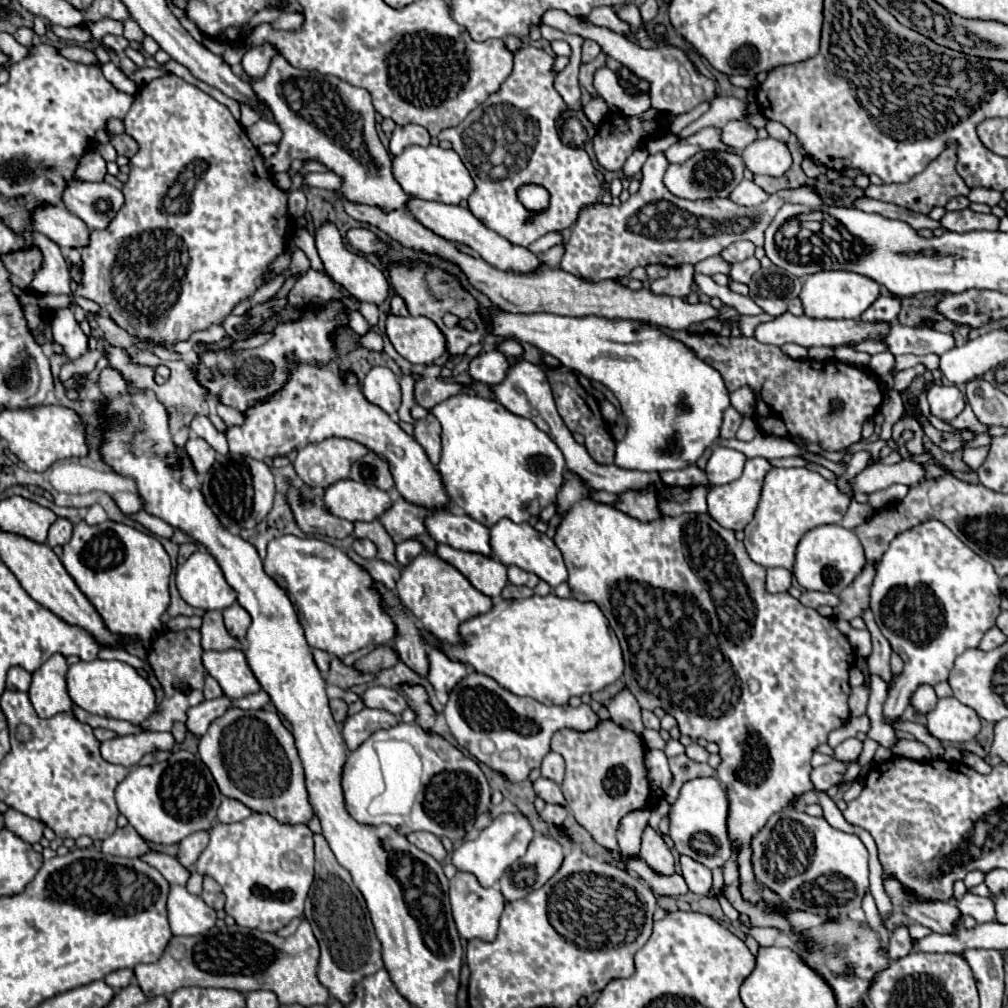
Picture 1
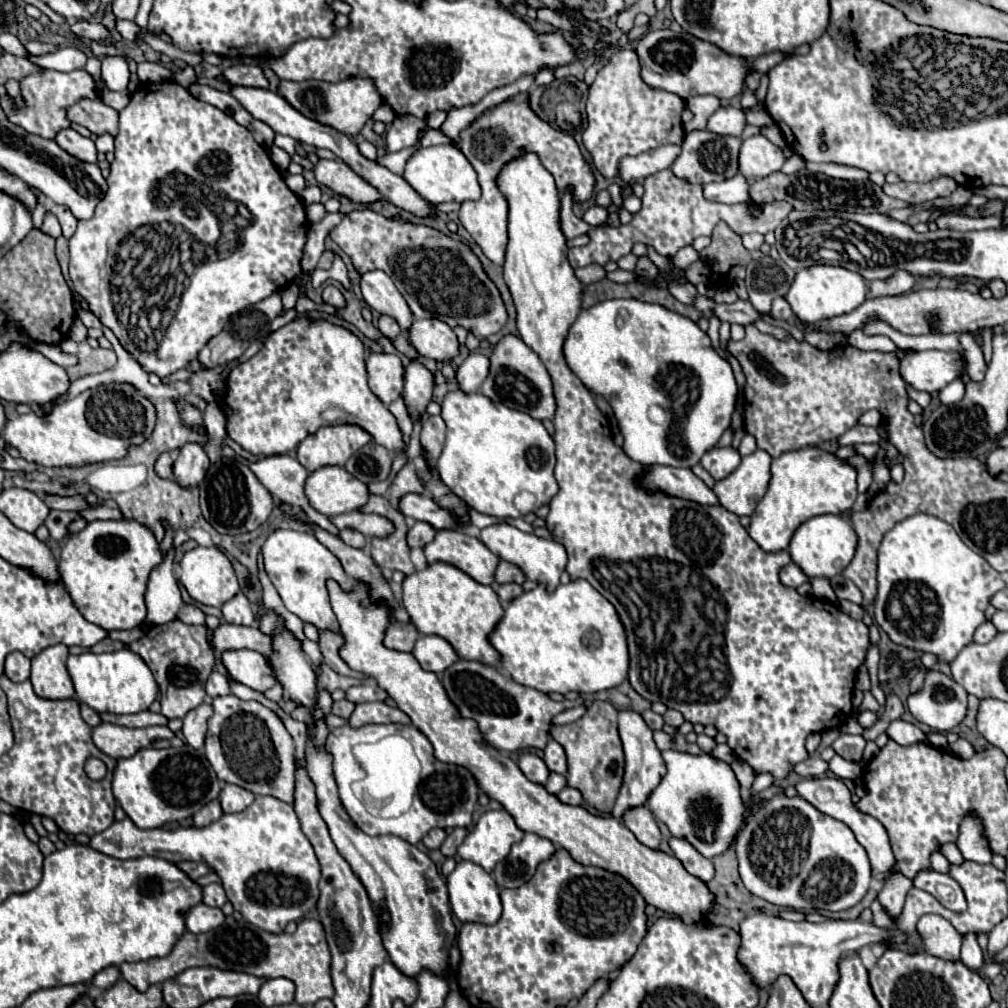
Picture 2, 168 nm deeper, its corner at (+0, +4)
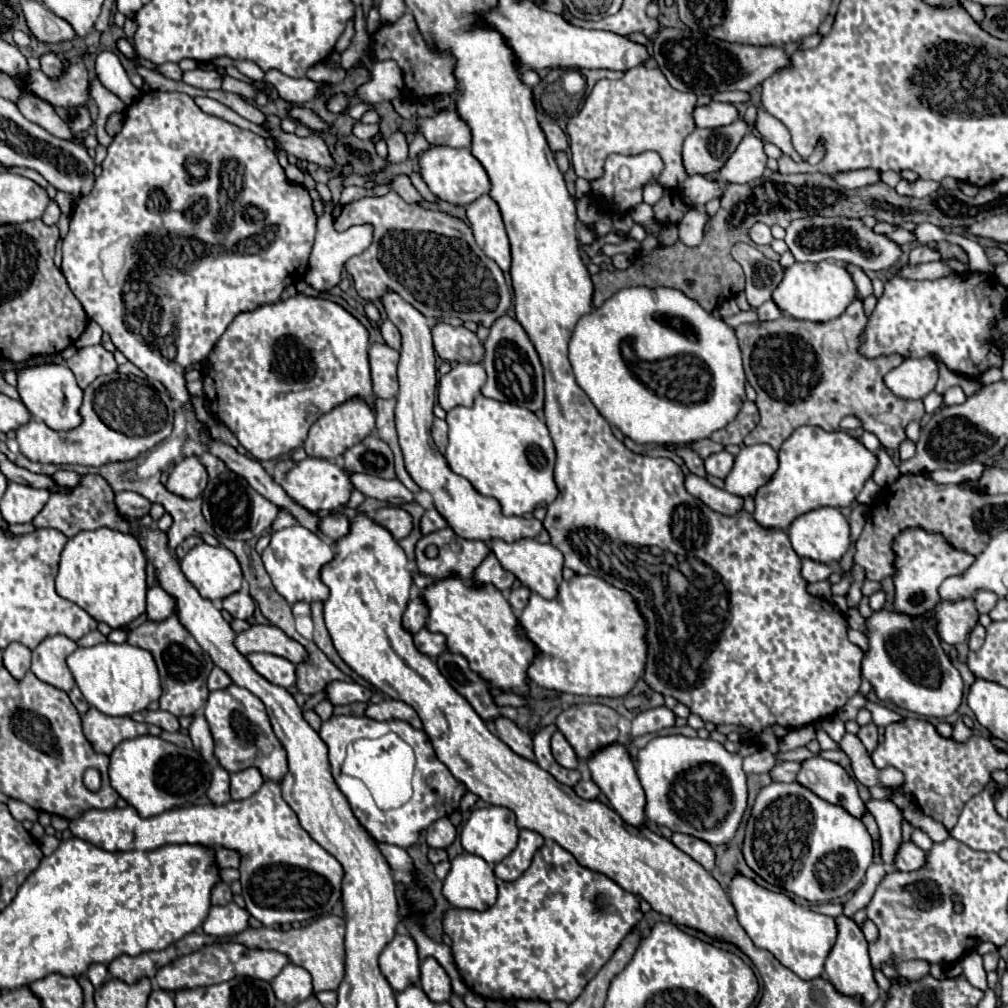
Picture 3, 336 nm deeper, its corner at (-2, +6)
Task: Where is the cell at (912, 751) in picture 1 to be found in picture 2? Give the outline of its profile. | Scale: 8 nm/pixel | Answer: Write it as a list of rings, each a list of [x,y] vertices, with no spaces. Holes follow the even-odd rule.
[[[892,720],[886,734],[890,736],[890,740],[894,740],[900,746],[912,746],[912,744],[926,742],[926,734],[914,724],[904,722],[904,720]]]

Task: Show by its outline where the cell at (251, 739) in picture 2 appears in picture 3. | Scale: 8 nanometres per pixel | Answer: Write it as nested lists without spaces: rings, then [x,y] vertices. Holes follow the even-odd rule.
[[[230,684],[224,690],[210,692],[204,716],[214,738],[214,756],[222,768],[226,768],[228,772],[238,772],[256,766],[264,778],[276,782],[286,774],[288,770],[286,752],[272,732],[264,704],[252,692],[236,684]]]

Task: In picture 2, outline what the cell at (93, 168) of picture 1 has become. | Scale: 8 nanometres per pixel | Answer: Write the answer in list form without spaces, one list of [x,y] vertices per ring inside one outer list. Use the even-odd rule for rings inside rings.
[[[68,128],[62,130],[56,136],[56,142],[60,148],[64,148],[68,154],[72,154],[74,158],[80,158],[82,162],[98,162],[98,150],[94,146],[94,142],[90,138],[80,136],[76,130]]]

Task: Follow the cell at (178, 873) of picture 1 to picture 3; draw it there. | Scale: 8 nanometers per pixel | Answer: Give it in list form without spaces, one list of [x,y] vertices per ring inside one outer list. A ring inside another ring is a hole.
[[[222,846],[216,850],[216,860],[218,860],[220,868],[238,868],[238,864],[240,864],[238,852],[234,852],[230,848],[222,848]]]

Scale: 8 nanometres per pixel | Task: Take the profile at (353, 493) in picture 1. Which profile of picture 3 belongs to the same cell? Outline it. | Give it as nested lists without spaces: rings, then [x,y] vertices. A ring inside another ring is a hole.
[[[290,458],[278,460],[274,470],[272,470],[272,480],[282,486],[282,490],[302,508],[310,512],[320,512],[320,510],[334,510],[342,504],[348,502],[352,494],[352,484],[350,476],[336,464],[322,460],[322,458],[304,458],[300,462],[290,462]]]

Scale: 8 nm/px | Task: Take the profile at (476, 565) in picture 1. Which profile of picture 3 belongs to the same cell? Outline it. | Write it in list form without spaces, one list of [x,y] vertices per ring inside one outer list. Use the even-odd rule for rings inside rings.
[[[442,528],[438,532],[424,534],[416,544],[416,568],[422,576],[432,576],[436,580],[444,578],[460,578],[464,582],[472,580],[472,572],[478,568],[478,564],[490,554],[490,548],[480,540],[466,540],[454,534],[454,530]]]

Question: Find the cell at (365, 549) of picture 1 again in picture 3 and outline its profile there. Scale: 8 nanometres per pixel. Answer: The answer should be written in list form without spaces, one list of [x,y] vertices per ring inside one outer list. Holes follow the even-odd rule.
[[[332,514],[332,516],[324,516],[318,522],[318,530],[320,534],[328,540],[328,542],[336,542],[338,538],[342,538],[344,534],[348,534],[348,518],[340,516],[340,514]]]

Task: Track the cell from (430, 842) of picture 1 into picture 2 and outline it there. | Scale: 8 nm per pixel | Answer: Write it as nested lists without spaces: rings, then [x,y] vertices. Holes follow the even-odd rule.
[[[432,828],[432,830],[422,838],[422,842],[424,842],[424,846],[426,846],[428,850],[436,850],[436,848],[440,848],[440,844],[444,842],[444,838],[446,838],[446,832],[444,832],[442,828]]]

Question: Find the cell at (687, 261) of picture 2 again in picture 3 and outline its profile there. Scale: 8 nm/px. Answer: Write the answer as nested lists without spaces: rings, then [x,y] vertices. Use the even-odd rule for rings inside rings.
[[[690,208],[690,212],[686,212],[686,216],[682,216],[682,220],[678,222],[680,240],[688,246],[698,246],[702,242],[702,234],[708,218],[710,216],[706,214],[704,208]]]

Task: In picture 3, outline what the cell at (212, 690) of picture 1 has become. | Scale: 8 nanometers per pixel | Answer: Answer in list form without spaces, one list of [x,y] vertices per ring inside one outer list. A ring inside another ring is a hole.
[[[214,666],[210,676],[208,676],[208,690],[220,690],[220,688],[226,688],[230,684],[232,684],[230,676],[224,670],[220,670],[218,666]]]

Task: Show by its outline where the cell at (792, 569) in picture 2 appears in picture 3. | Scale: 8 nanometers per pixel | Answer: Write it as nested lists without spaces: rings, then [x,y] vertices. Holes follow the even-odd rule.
[[[810,558],[802,560],[802,576],[808,582],[818,582],[818,580],[828,580],[830,574],[834,572],[834,568],[830,564],[822,564],[822,562],[814,562]]]

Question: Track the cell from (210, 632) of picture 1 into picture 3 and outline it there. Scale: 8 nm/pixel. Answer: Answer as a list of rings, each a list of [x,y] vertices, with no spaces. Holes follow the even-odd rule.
[[[254,624],[250,630],[244,630],[236,636],[236,648],[242,654],[252,652],[270,652],[282,656],[294,664],[302,664],[308,660],[308,652],[302,644],[288,638],[278,626],[260,626]]]

